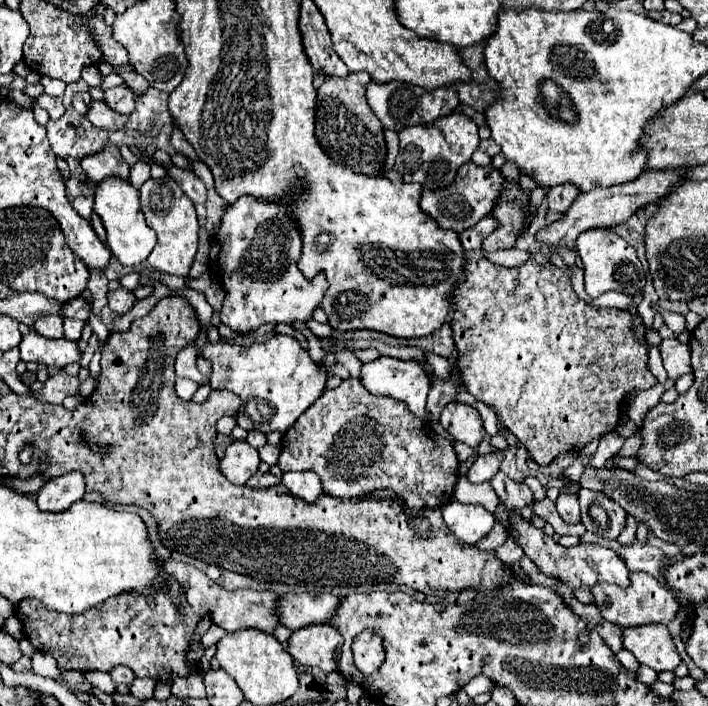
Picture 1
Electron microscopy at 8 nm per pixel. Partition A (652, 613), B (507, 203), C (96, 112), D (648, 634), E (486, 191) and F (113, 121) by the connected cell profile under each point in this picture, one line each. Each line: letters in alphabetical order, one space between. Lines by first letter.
A
B
C F
D
E

